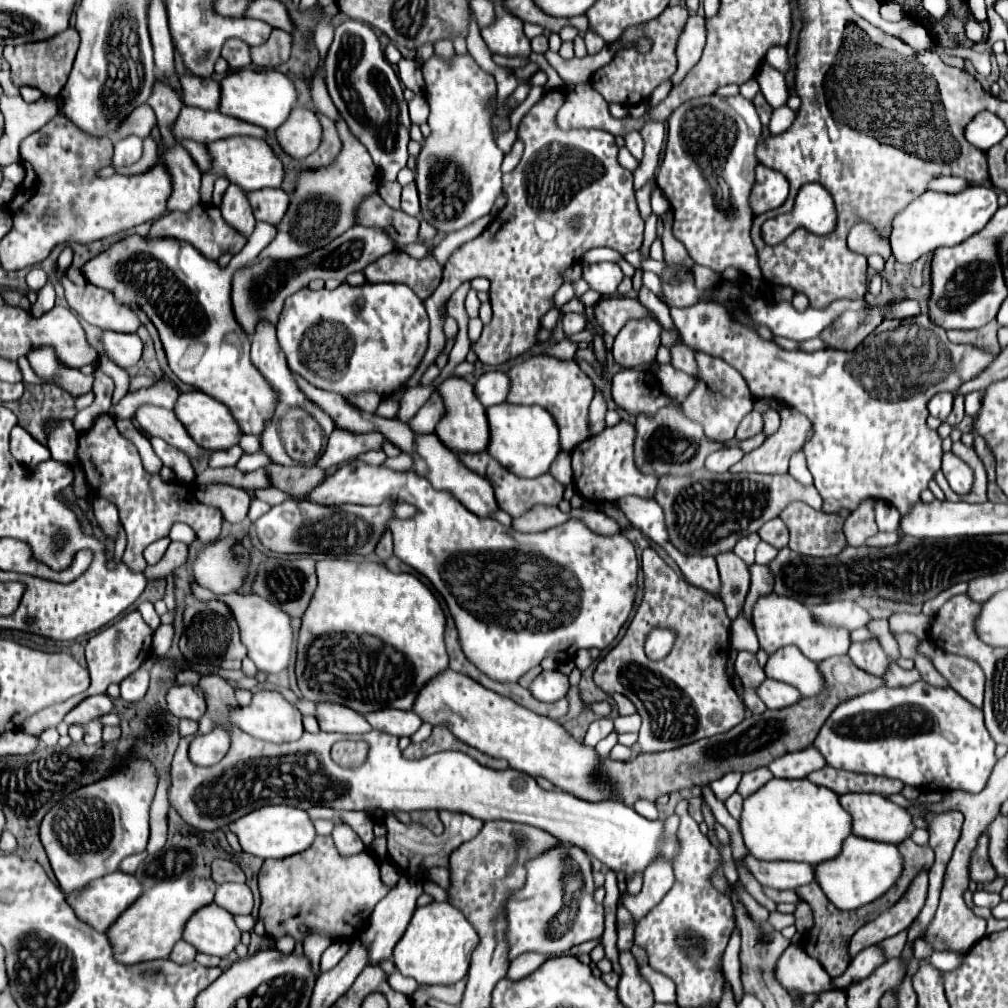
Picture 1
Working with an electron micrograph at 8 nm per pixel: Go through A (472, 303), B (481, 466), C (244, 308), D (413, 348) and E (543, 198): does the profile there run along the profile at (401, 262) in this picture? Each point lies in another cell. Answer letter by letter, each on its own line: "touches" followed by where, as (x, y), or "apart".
A: apart
B: apart
C: touches (378, 258)
D: touches (399, 283)
E: touches (438, 285)

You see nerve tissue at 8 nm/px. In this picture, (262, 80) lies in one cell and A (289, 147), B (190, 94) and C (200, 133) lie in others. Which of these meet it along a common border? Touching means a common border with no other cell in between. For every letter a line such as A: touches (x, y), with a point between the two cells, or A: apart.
A: touches (286, 119)
B: touches (220, 96)
C: touches (243, 120)

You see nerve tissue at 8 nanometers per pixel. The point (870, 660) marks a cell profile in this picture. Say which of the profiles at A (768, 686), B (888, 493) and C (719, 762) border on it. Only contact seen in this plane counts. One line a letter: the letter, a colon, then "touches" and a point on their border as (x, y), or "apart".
A: apart
B: apart
C: touches (862, 668)

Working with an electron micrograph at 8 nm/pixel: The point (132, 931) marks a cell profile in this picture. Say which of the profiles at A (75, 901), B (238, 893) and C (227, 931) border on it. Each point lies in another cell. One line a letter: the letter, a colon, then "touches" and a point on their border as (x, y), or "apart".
A: touches (125, 910)
B: touches (214, 893)
C: touches (191, 916)

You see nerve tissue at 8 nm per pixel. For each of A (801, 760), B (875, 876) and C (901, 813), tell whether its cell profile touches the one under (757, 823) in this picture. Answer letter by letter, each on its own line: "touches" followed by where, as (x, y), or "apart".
A: touches (790, 778)
B: touches (838, 853)
C: touches (848, 812)

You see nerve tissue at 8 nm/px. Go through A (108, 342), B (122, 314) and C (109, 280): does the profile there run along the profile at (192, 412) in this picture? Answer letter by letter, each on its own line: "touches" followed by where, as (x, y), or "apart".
A: apart
B: apart
C: touches (222, 404)

